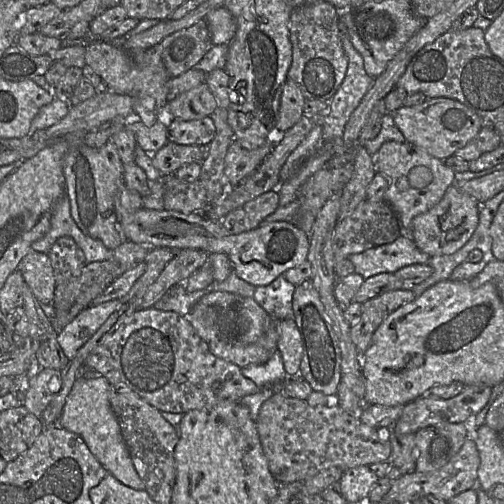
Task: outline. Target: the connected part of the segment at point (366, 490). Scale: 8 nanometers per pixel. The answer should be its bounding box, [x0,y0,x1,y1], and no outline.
[338,465,378,503]

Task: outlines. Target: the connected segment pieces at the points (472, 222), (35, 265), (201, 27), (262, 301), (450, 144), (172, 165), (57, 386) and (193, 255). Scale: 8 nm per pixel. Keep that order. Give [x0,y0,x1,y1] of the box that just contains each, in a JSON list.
[[410,183,479,257],[18,249,56,304],[156,20,211,77],[253,275,295,322],[393,97,485,161],[152,142,207,176],[23,364,61,418],[139,249,209,309]]

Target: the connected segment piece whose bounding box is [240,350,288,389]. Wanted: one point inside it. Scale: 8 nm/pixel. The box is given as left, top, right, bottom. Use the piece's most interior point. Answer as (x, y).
(271, 374)

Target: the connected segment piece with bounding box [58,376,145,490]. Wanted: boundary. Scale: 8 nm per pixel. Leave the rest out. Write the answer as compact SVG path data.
M103 376L91 379L77 377L66 399L58 425L82 437L101 465L121 483L135 490L145 490L145 483L134 467L119 422L111 408L109 389L110 384Z

